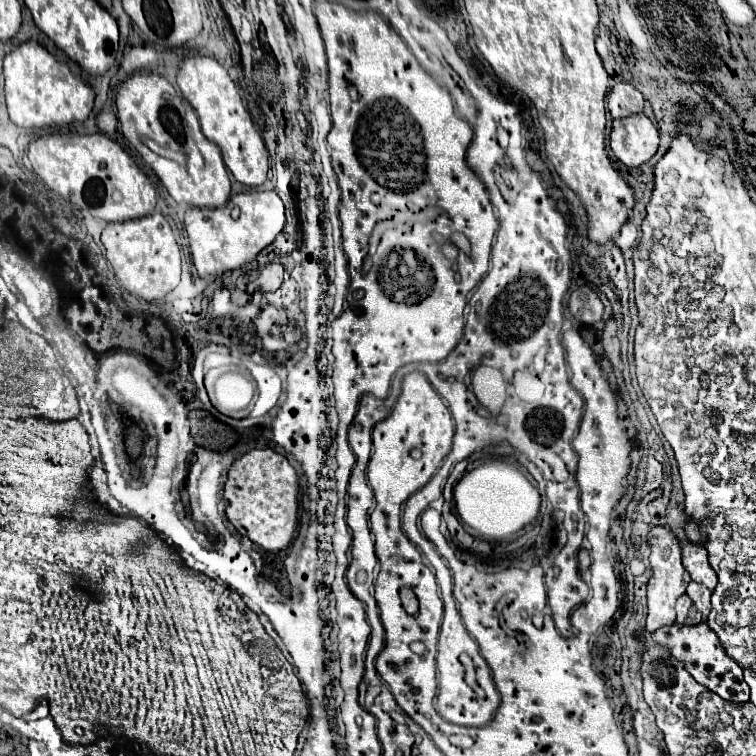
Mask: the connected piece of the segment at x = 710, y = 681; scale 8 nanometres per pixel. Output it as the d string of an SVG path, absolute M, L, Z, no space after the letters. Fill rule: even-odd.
M699 622L695 626L685 626L685 624L673 624L673 626L663 626L657 628L651 634L651 640L657 646L669 648L669 652L685 666L685 670L703 686L707 686L711 692L719 694L721 698L729 702L749 702L749 686L743 680L743 670L741 666L725 654L725 648L721 646L721 640L713 630L709 630L707 622Z

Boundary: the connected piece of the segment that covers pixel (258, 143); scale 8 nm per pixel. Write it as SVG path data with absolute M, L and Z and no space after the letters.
M193 56L181 64L177 84L183 98L195 108L203 134L221 148L223 162L235 180L245 186L261 186L267 180L269 154L247 108L243 106L235 82L229 78L229 72L213 56Z

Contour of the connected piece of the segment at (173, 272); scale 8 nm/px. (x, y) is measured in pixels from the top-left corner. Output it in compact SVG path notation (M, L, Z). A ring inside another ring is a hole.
M149 214L137 220L107 224L101 234L107 262L113 266L119 282L143 300L159 300L169 294L181 276L181 252L169 222L161 214Z

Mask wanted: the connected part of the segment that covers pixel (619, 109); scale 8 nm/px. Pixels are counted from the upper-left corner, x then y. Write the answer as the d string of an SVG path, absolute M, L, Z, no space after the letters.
M619 82L613 86L609 98L607 98L607 108L613 118L625 118L633 114L643 112L643 94L631 86L629 82Z

